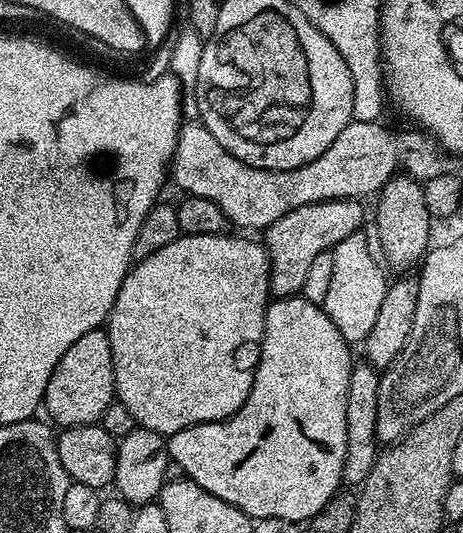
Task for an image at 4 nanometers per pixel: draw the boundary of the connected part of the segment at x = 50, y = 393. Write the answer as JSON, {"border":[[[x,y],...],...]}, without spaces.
{"border":[[[99,327],[90,330],[90,334],[82,334],[82,338],[62,354],[58,366],[54,366],[54,374],[50,374],[50,382],[46,382],[42,408],[45,413],[48,411],[47,419],[53,425],[60,424],[61,429],[77,428],[97,423],[106,406],[114,403],[115,394],[110,338],[107,331]]]}

